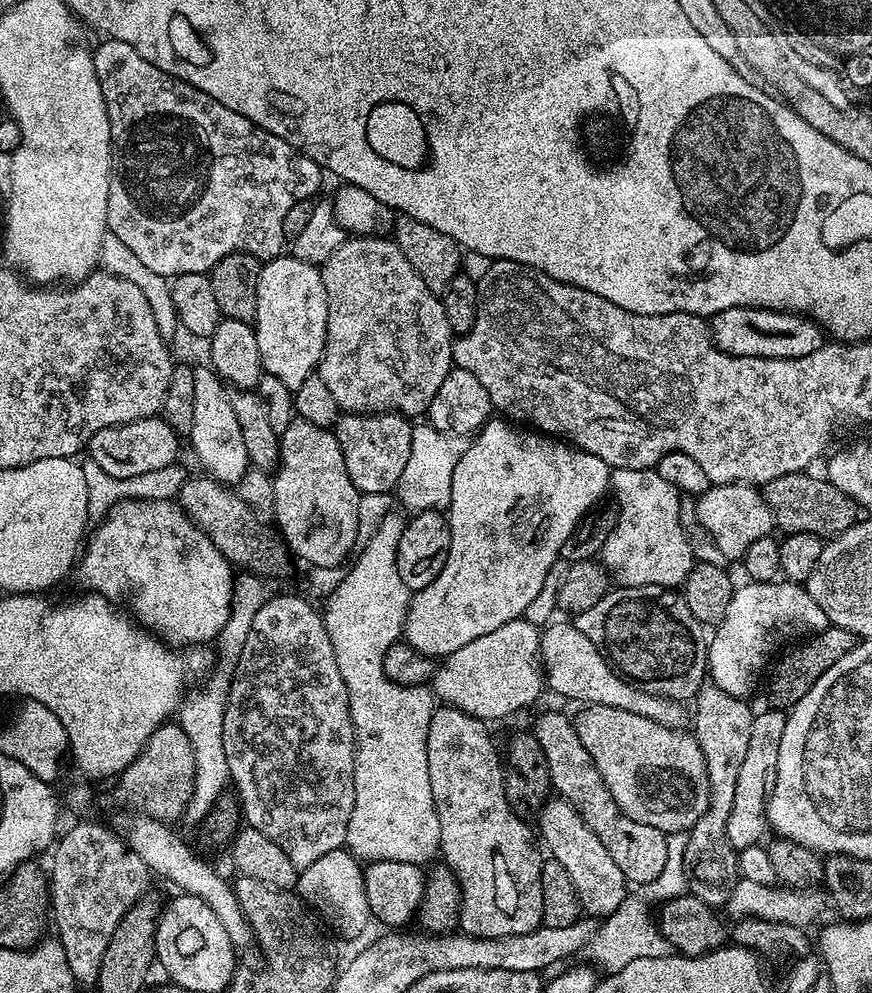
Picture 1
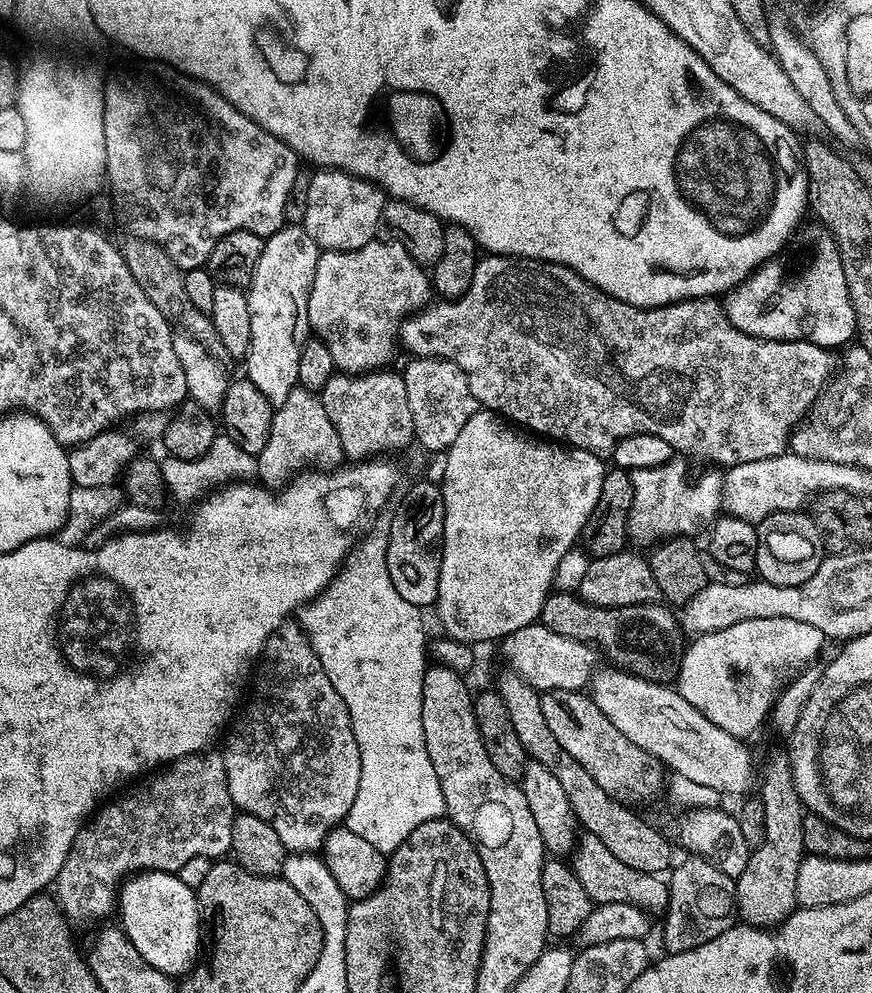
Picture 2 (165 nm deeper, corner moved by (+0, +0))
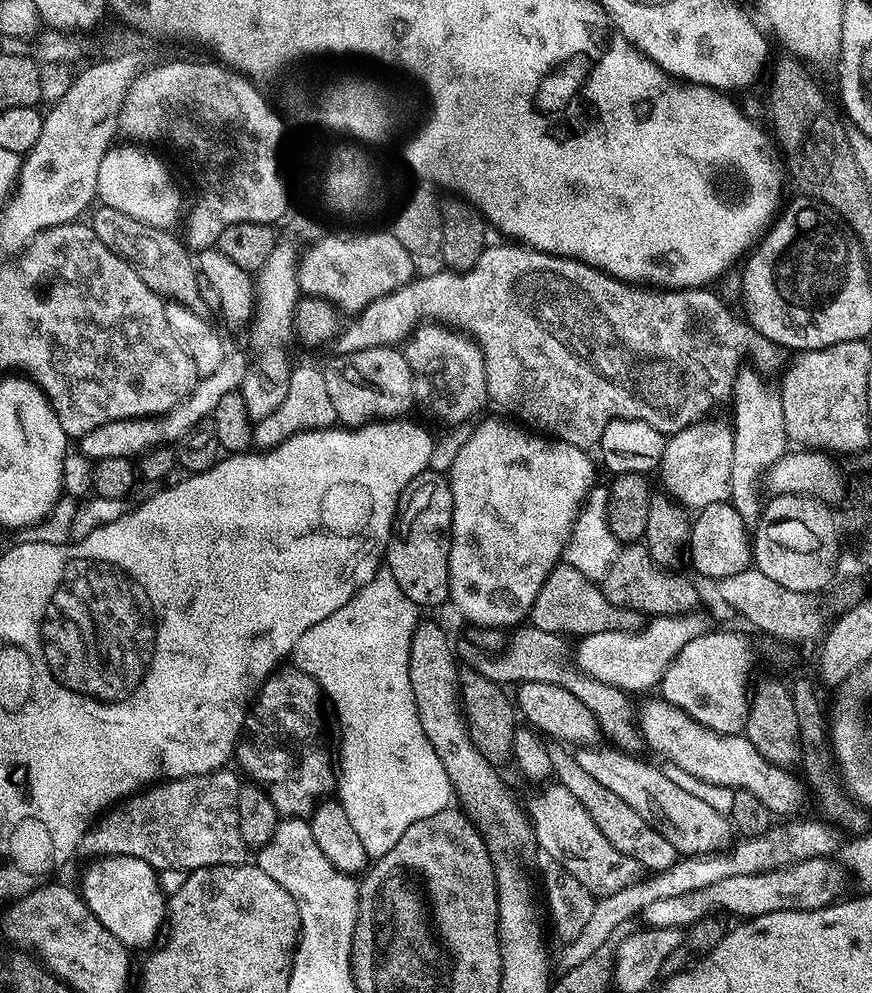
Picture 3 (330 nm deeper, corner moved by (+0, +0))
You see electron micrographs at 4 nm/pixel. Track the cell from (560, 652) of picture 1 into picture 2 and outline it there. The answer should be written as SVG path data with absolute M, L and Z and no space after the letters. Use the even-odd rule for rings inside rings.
M607 666L599 672L593 671L590 679L592 701L634 742L642 746L646 754L658 758L665 769L683 774L702 786L710 786L721 794L744 792L752 776L752 760L743 739L734 734L726 734L722 726L714 726L686 698L682 698L675 687L655 684L623 671L615 666Z

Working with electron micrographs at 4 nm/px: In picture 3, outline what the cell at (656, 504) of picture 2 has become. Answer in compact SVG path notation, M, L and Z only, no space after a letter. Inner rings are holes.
M705 418L683 428L680 432L671 433L667 437L664 453L660 459L659 475L664 476L667 491L675 497L680 504L689 510L699 510L711 504L725 503L730 497L730 466L734 458L734 434L732 425L727 419L712 420Z

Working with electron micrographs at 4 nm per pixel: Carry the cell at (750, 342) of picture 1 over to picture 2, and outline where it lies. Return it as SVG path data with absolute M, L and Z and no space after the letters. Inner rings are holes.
M815 226L816 228L805 227L804 241L801 242L797 248L789 247L787 250L780 253L778 256L773 256L765 264L760 265L751 276L744 279L743 282L736 288L730 289L723 293L722 303L724 306L724 313L729 322L738 330L742 330L751 336L757 336L760 340L805 340L811 344L817 344L829 350L843 349L849 343L848 339L853 339L856 336L856 319L854 318L854 306L850 302L850 290L846 286L846 270L842 270L842 254L836 245L836 239L832 237L831 232L827 227Z

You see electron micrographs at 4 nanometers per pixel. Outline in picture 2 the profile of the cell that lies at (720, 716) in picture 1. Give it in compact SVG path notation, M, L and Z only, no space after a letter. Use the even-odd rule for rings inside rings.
M688 854L685 857L680 865L677 863L671 869L667 877L668 909L664 911L662 923L664 923L663 951L668 954L694 950L694 946L702 946L702 942L718 938L718 934L732 927L738 916L735 879L722 874L720 868L714 867L710 861L703 860L701 856Z

